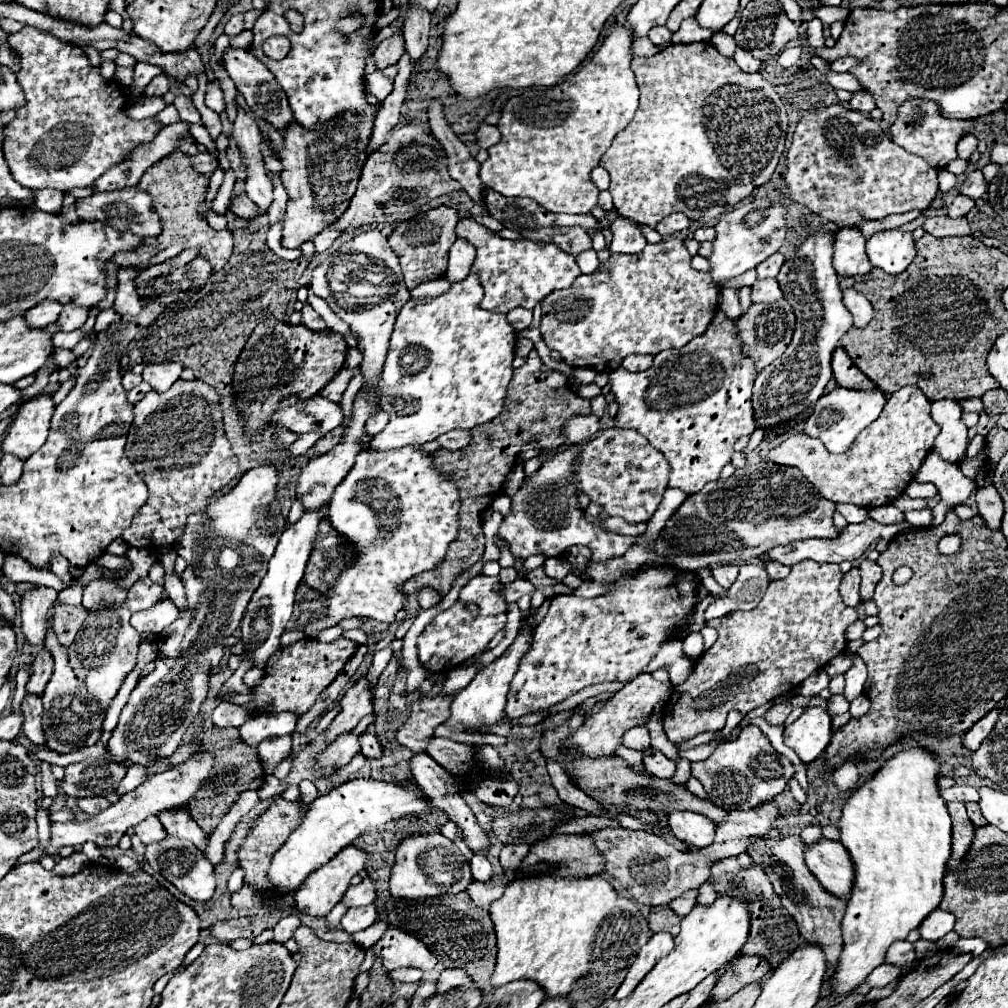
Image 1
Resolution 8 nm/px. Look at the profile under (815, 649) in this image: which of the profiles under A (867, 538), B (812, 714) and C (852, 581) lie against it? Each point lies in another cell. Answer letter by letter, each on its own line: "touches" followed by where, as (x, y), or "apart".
A: touches (814, 560)
B: apart
C: touches (840, 593)

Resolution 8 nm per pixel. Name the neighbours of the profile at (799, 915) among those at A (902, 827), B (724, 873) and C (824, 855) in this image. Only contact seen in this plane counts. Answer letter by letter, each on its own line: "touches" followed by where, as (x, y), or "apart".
A: touches (841, 937)
B: touches (777, 895)
C: touches (818, 880)

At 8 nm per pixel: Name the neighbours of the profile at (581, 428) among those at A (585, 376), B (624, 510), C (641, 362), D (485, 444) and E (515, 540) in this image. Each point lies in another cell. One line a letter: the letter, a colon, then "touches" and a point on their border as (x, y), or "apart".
A: apart
B: touches (591, 438)
C: apart
D: touches (565, 420)
E: touches (571, 445)

